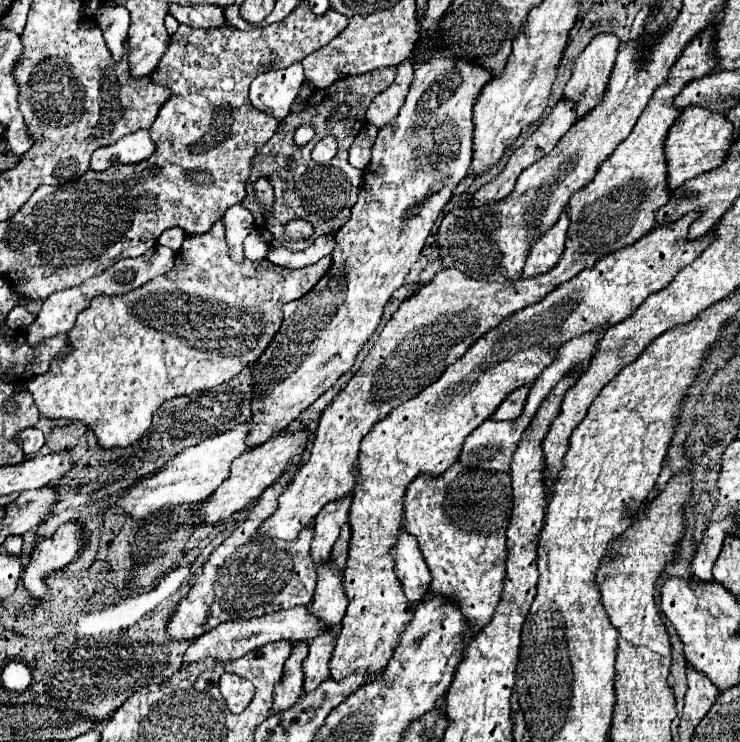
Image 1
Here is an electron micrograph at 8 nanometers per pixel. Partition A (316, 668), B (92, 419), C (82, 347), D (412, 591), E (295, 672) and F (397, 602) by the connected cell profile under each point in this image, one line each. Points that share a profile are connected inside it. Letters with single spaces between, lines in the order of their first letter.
A
B C
D
E
F

